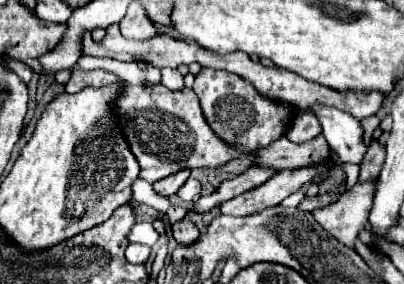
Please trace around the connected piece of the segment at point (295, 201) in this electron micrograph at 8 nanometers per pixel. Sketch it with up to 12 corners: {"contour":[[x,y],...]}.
{"contour":[[302,186],[281,202],[282,206],[297,208],[305,198],[308,186]]}

